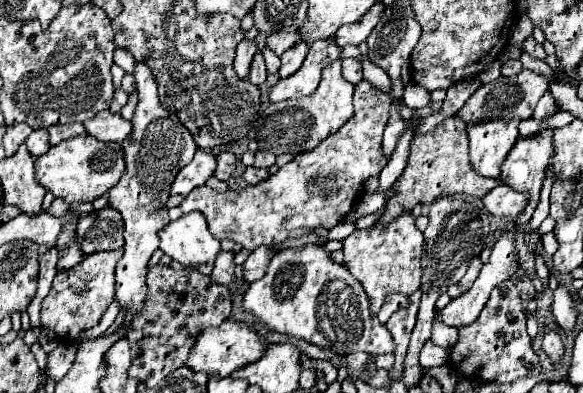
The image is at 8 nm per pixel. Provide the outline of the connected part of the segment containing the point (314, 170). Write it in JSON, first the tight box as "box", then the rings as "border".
{"box":[179,81,391,251],"border":[[[361,81],[355,87],[353,105],[355,113],[345,127],[321,141],[315,149],[295,155],[291,163],[281,167],[265,183],[251,185],[241,193],[219,193],[207,185],[201,185],[185,197],[185,201],[179,205],[181,211],[201,211],[209,221],[211,233],[219,241],[231,239],[243,245],[247,251],[307,235],[317,227],[333,229],[357,203],[363,183],[369,177],[377,177],[389,161],[381,151],[383,129],[389,121],[391,107],[389,93],[375,89],[367,81]]]}

